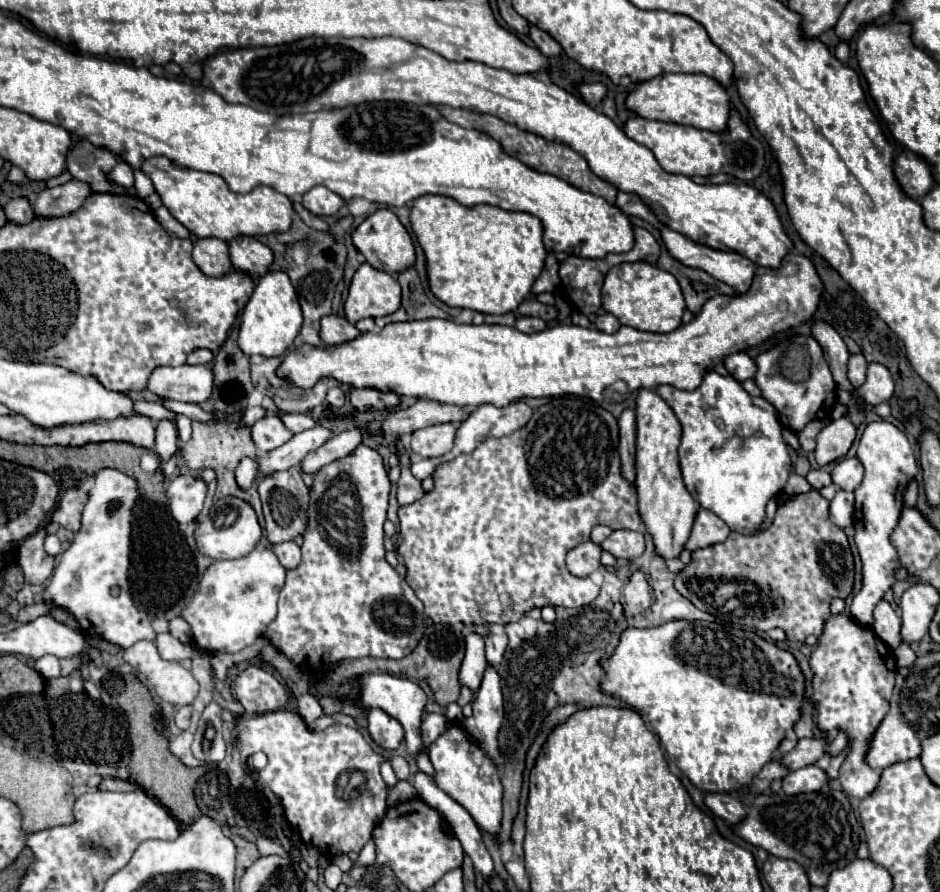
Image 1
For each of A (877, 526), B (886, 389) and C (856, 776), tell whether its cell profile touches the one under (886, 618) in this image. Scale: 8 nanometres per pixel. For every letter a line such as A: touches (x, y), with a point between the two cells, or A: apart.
A: touches (874, 611)
B: apart
C: touches (881, 640)

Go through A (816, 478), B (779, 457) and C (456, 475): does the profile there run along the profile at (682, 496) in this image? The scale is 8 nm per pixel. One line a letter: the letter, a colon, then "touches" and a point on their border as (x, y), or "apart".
A: apart
B: touches (678, 445)
C: touches (637, 506)

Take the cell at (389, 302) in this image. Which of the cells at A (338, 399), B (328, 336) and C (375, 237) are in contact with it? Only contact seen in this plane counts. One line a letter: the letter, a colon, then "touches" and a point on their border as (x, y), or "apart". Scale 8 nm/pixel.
A: apart
B: touches (349, 320)
C: touches (380, 270)

